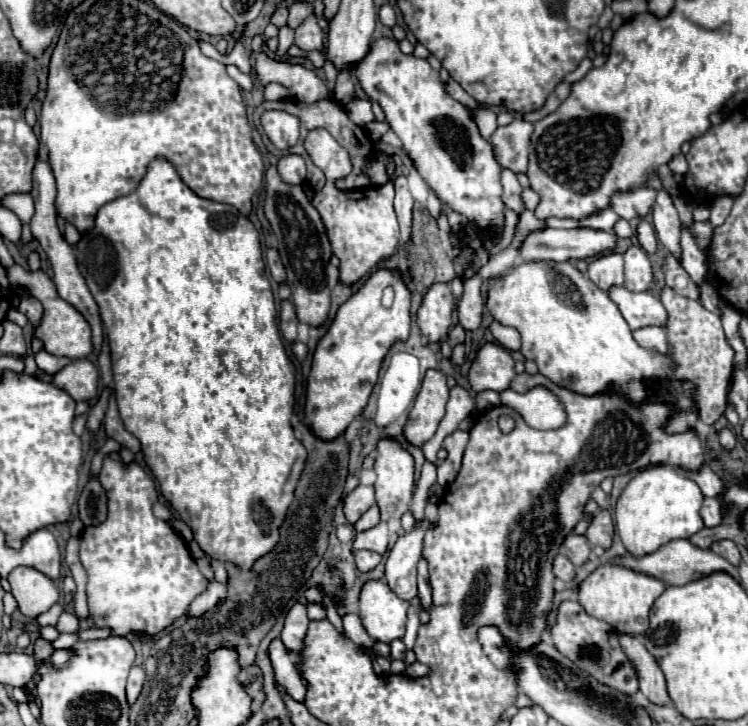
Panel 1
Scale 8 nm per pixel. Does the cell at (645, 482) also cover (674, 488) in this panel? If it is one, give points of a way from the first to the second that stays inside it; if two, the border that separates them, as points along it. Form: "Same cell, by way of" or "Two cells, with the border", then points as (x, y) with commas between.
Same cell, by way of (653, 479)

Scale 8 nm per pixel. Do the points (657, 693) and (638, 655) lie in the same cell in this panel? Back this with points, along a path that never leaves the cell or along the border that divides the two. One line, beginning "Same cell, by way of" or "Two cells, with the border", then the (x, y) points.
Same cell, by way of (649, 674)

